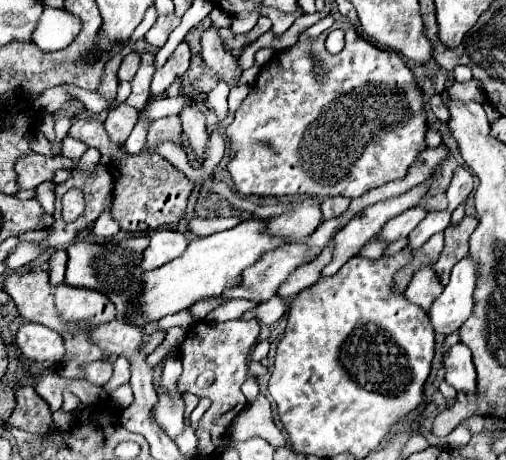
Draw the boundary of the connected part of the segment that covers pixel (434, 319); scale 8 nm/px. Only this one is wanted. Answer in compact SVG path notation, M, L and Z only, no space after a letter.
M468 254L462 258L450 274L450 282L444 292L434 300L428 316L438 334L450 334L458 330L474 308L474 288L478 278L478 262Z

